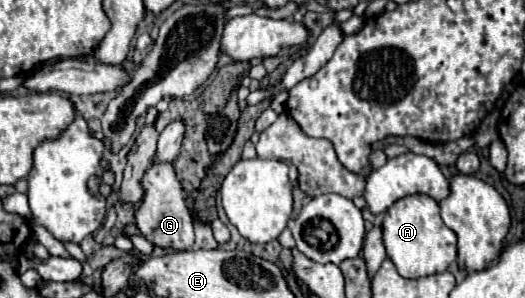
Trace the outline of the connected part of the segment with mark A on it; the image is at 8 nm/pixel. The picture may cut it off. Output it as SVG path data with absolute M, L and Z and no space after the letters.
M427 194L405 196L387 210L383 220L383 242L387 256L393 260L397 272L403 278L441 274L453 260L457 260L457 234L443 224L437 200Z

